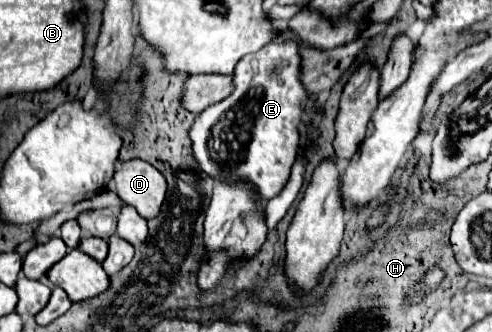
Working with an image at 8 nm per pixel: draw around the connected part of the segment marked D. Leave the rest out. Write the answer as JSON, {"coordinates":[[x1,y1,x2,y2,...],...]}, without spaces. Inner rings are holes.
{"coordinates":[[127,160,113,180,117,196,121,196,125,204,133,206,145,220,161,214,161,206,167,198,167,182,149,162]]}

